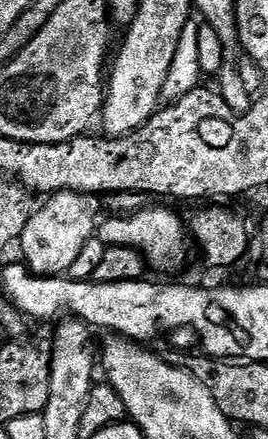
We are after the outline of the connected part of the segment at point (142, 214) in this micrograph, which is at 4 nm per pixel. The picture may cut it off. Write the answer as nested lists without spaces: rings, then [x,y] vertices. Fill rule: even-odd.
[[[147,205],[141,211],[123,214],[110,219],[97,228],[97,238],[116,247],[135,247],[142,252],[147,264],[158,271],[178,271],[190,259],[192,235],[187,224],[174,211],[166,207]]]

